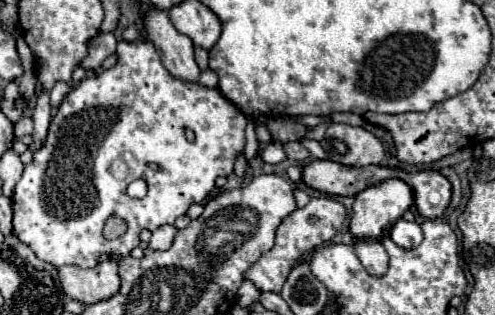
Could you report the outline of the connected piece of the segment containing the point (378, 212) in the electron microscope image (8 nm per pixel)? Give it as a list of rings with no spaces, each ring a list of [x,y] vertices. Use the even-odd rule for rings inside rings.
[[[401,179],[383,181],[381,185],[369,187],[369,189],[361,191],[359,195],[355,195],[351,223],[349,223],[349,231],[351,231],[353,239],[361,241],[361,243],[381,241],[389,233],[393,223],[397,223],[397,219],[401,219],[401,215],[411,207],[411,203],[413,203],[411,197],[413,197],[411,187],[405,185]]]

